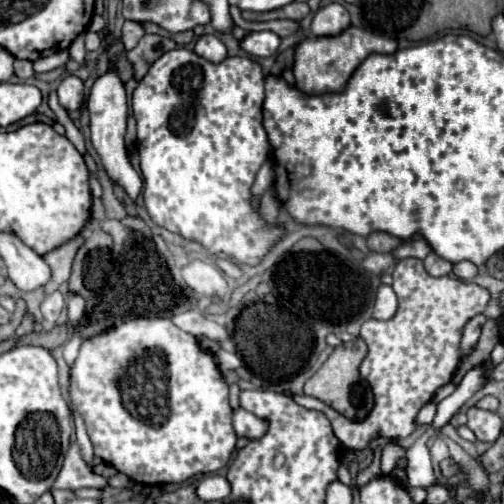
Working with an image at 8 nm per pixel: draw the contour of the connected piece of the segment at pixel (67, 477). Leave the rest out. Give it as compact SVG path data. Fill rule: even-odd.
M73 441L69 451L67 451L67 457L65 457L65 463L61 467L61 473L55 481L57 489L81 489L81 487L95 487L95 489L105 489L107 487L107 479L93 473L89 463L81 457L81 449L79 449L79 443Z

